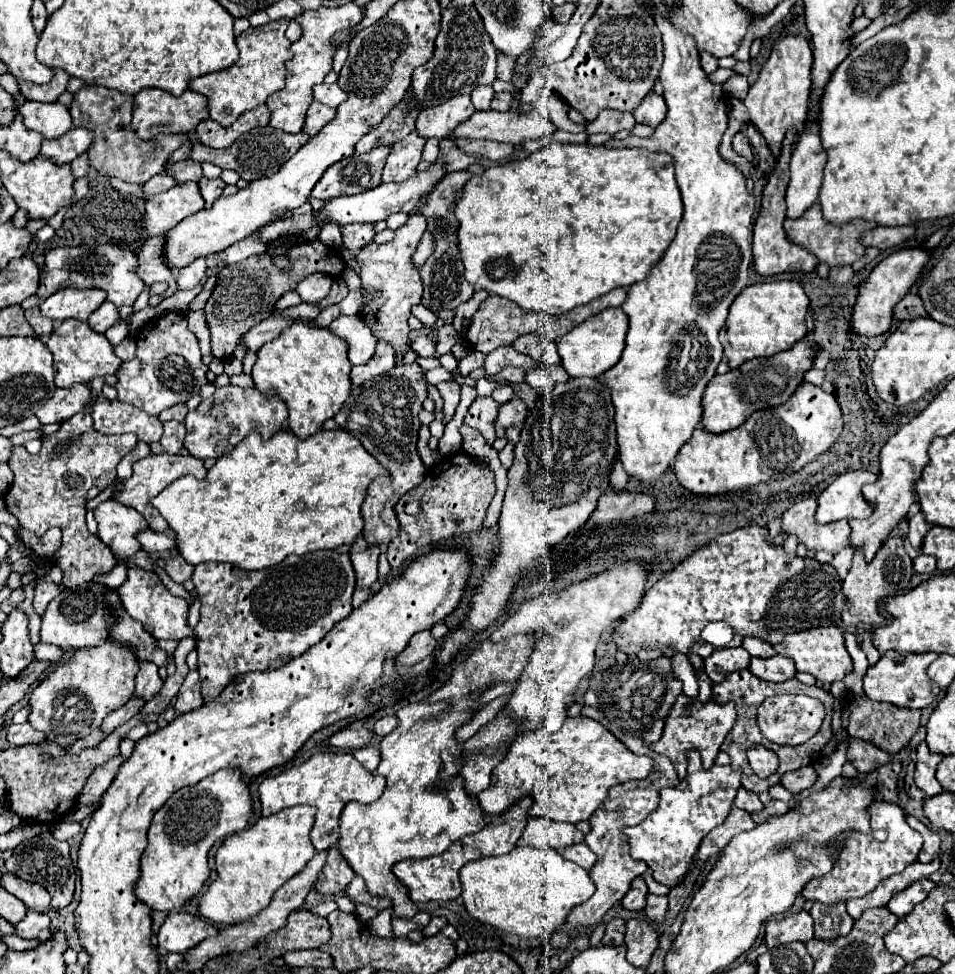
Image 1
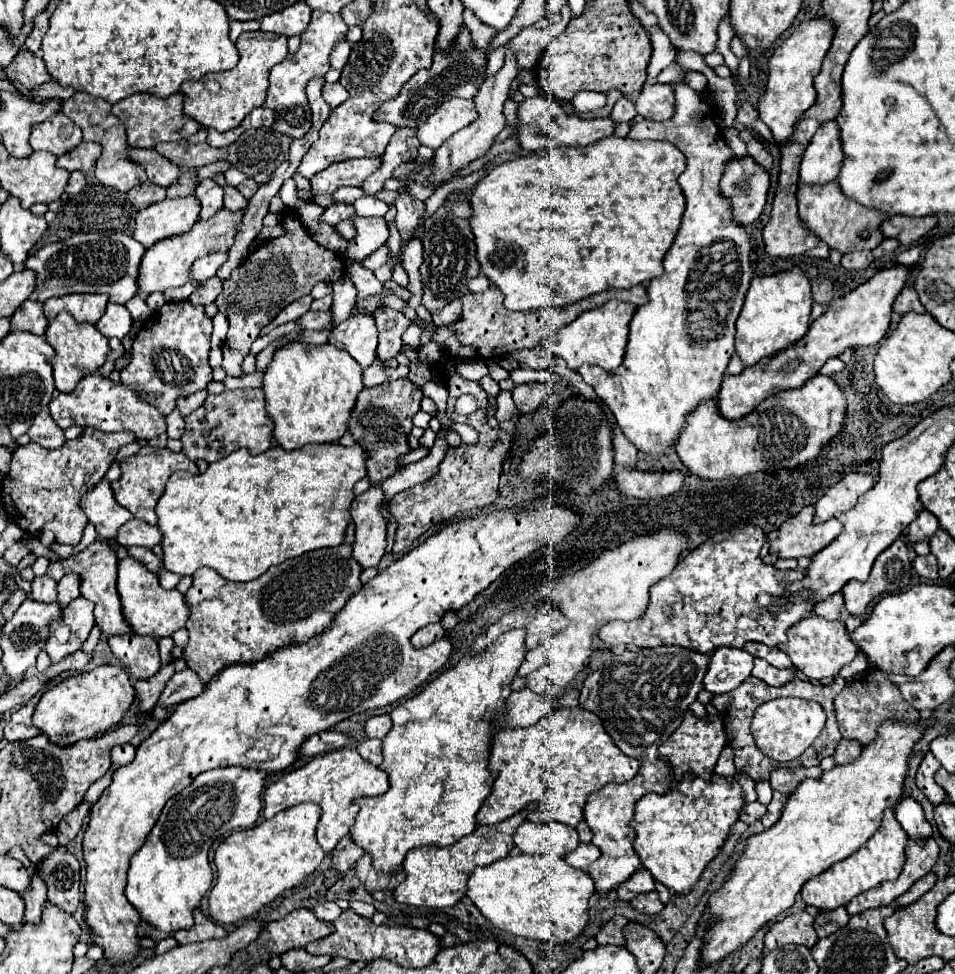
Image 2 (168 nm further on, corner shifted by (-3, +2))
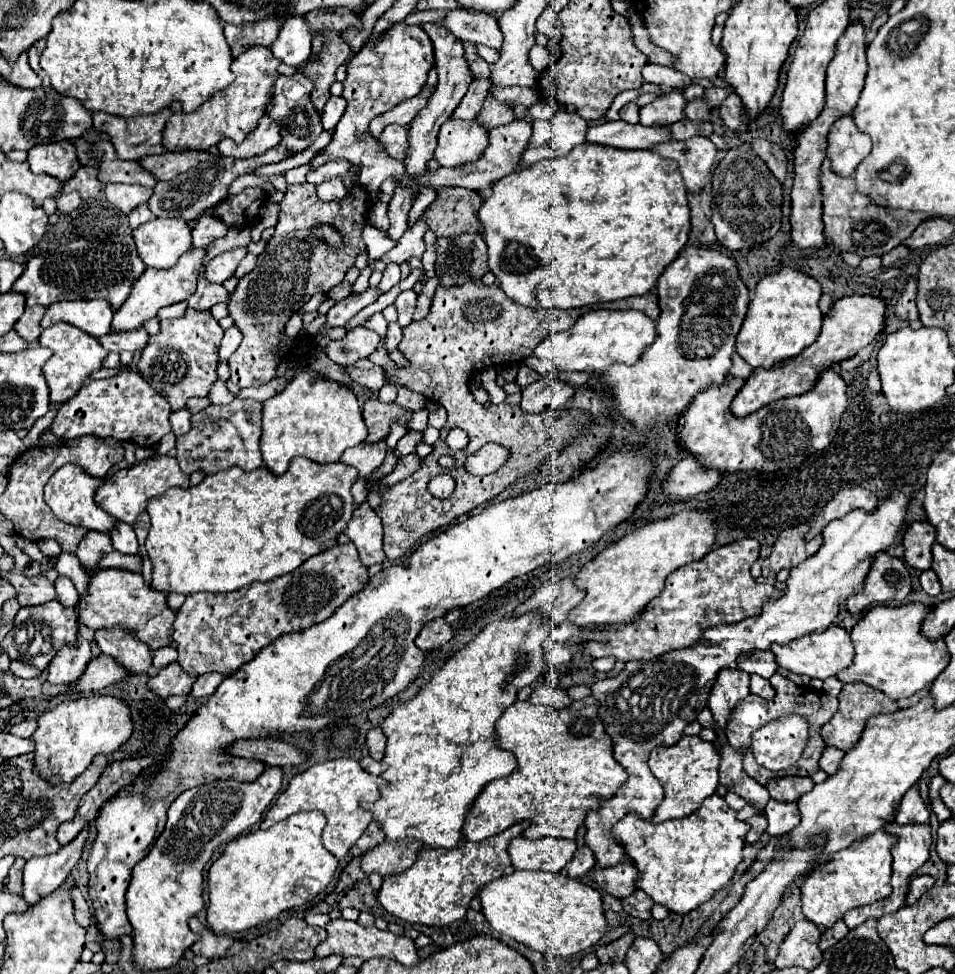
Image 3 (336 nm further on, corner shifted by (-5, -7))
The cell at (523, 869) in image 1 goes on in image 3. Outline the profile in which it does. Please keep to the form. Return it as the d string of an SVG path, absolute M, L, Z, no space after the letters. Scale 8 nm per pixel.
M514 870L510 876L500 876L492 882L488 882L478 892L482 914L488 920L488 924L500 932L510 936L512 940L538 950L542 954L550 956L574 956L590 946L594 946L604 934L606 934L606 918L602 912L602 900L598 890L588 886L586 882L578 878L570 878L564 874L552 874L552 872L528 872L528 870Z

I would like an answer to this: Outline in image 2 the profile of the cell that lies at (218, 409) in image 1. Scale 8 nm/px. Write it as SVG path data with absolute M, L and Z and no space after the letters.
M226 389L222 395L210 395L206 403L202 403L202 407L184 417L186 429L180 437L182 453L190 461L204 459L208 463L218 461L240 447L248 449L252 455L264 453L272 447L272 423L266 415L264 405L266 403L262 389Z

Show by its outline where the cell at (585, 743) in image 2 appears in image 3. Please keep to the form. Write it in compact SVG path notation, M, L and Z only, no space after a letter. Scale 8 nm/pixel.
M592 696L572 702L564 710L534 706L530 702L514 702L498 720L496 732L498 732L500 746L514 752L518 766L510 776L486 784L484 792L480 792L472 810L466 816L466 824L462 828L464 838L472 842L480 842L498 832L504 832L506 828L510 828L520 820L530 820L532 824L524 832L526 838L554 836L554 838L574 840L576 830L584 822L586 814L590 810L598 810L602 802L610 800L624 784L624 780L628 780L628 772L624 772L624 768L620 768L620 764L612 756L612 744L608 740L608 734L604 732L604 726L596 716L596 710L598 710L598 702Z

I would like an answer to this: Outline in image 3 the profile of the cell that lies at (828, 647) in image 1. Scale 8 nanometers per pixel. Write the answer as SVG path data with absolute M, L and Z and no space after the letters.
M830 624L824 632L812 632L812 636L802 636L800 640L792 640L792 644L772 644L770 650L776 654L776 662L782 668L794 674L804 674L820 680L836 676L836 672L848 668L848 664L852 664L854 658L854 646L850 642L850 634L838 624Z

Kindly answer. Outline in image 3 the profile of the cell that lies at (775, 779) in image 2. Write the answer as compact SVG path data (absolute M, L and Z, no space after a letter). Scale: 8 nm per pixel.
M784 776L784 778L774 778L766 786L770 796L778 802L798 802L802 794L814 788L814 782L810 778L800 778L800 776Z

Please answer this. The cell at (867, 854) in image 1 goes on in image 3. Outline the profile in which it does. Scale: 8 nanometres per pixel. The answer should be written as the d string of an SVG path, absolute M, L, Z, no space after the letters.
M878 830L850 848L836 852L830 862L826 862L822 868L816 868L800 886L804 916L816 926L830 928L842 920L848 910L886 898L892 892L892 844L896 844L896 836Z

